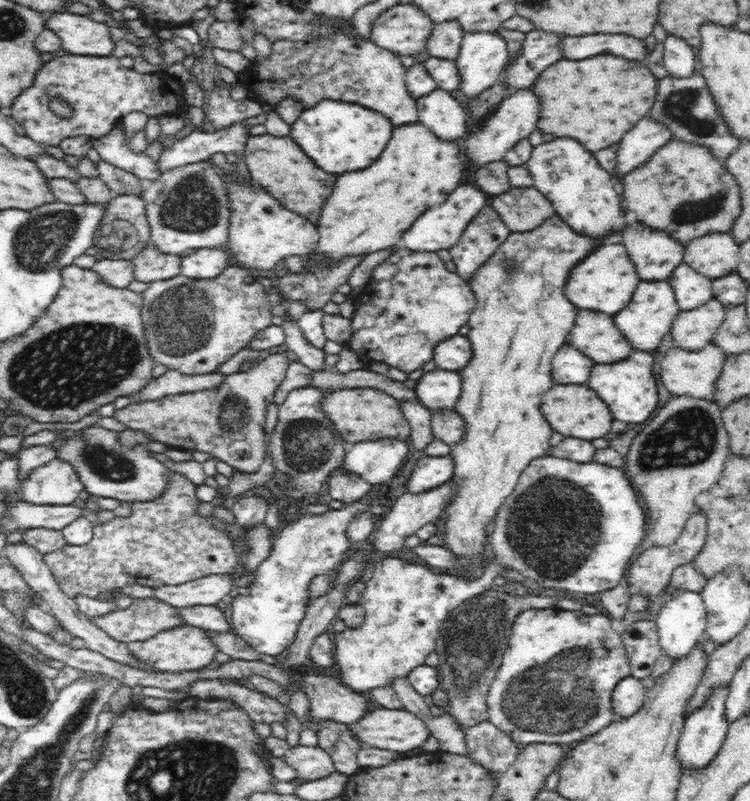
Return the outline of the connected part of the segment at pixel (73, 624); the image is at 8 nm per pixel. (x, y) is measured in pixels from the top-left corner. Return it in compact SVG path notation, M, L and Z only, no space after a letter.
M26 541L12 542L4 544L4 552L6 552L7 559L21 572L22 577L28 583L28 586L44 600L46 609L53 615L59 622L62 628L66 629L70 635L78 636L84 640L85 648L102 653L106 658L120 662L126 666L132 666L141 670L143 665L136 662L133 654L129 652L126 642L114 640L109 634L106 634L98 625L94 624L92 620L82 613L75 599L68 597L68 595L57 584L56 579L53 577L52 571L48 565L43 561L43 554L30 546Z

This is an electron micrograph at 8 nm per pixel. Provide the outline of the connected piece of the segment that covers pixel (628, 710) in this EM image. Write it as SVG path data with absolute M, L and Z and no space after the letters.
M632 674L618 682L612 693L613 713L620 717L632 716L646 699L645 681Z

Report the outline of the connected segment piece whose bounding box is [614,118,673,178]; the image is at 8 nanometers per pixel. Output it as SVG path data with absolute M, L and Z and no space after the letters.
M642 118L624 138L616 150L616 176L624 177L638 169L659 148L673 139L671 128L653 118Z

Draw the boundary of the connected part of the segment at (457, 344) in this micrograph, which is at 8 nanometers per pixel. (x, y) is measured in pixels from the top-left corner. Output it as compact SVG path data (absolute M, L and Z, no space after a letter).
M454 335L436 346L433 358L438 369L459 371L470 362L472 355L469 338L464 335Z

